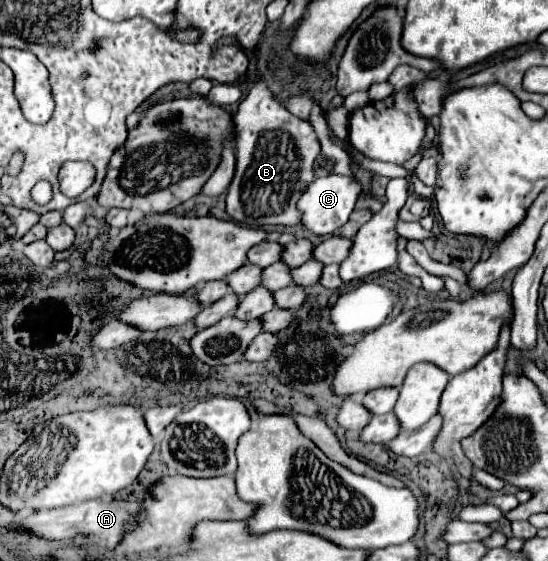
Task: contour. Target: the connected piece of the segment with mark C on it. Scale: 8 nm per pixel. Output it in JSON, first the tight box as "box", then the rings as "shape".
{"box":[298,173,362,235],"shape":[[[330,173],[326,177],[314,179],[314,183],[310,183],[308,191],[304,191],[304,195],[298,203],[298,209],[302,211],[302,225],[316,235],[334,233],[336,229],[340,229],[348,221],[350,213],[356,207],[356,201],[358,201],[360,193],[362,193],[362,183],[354,175]]]}

